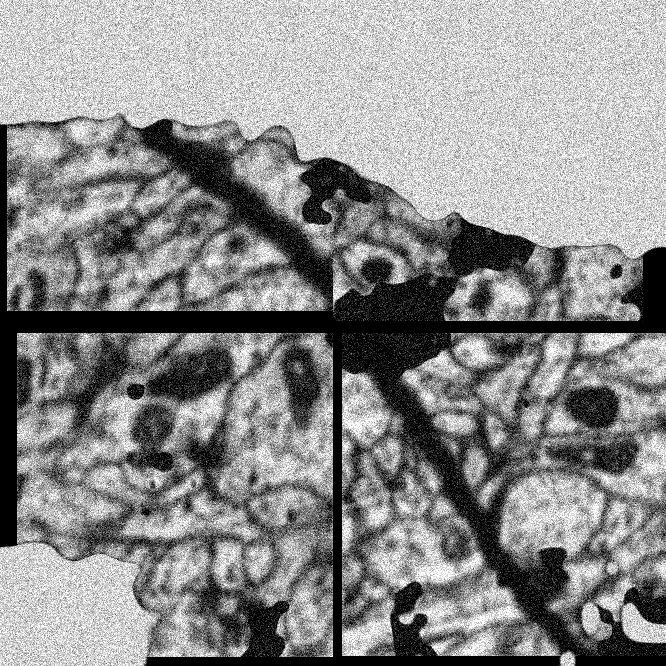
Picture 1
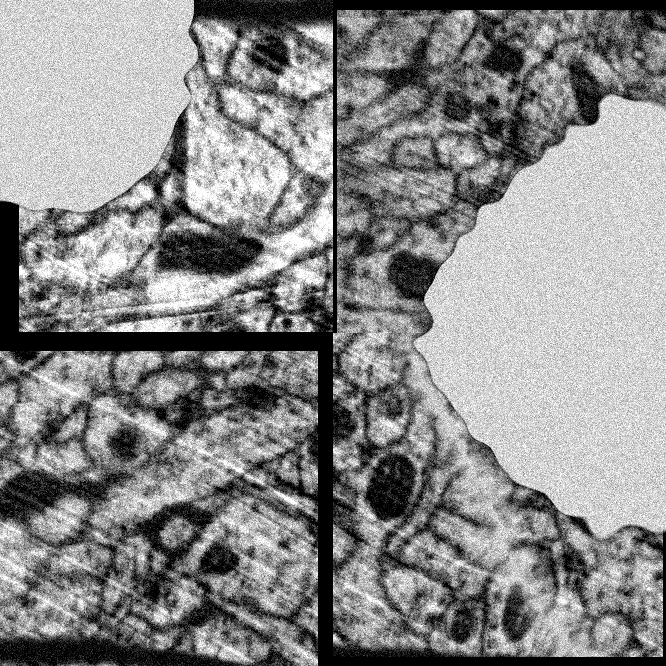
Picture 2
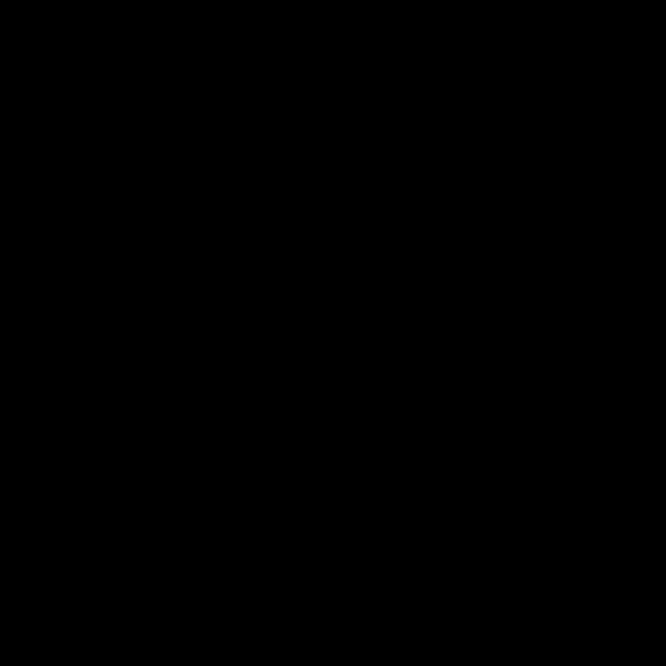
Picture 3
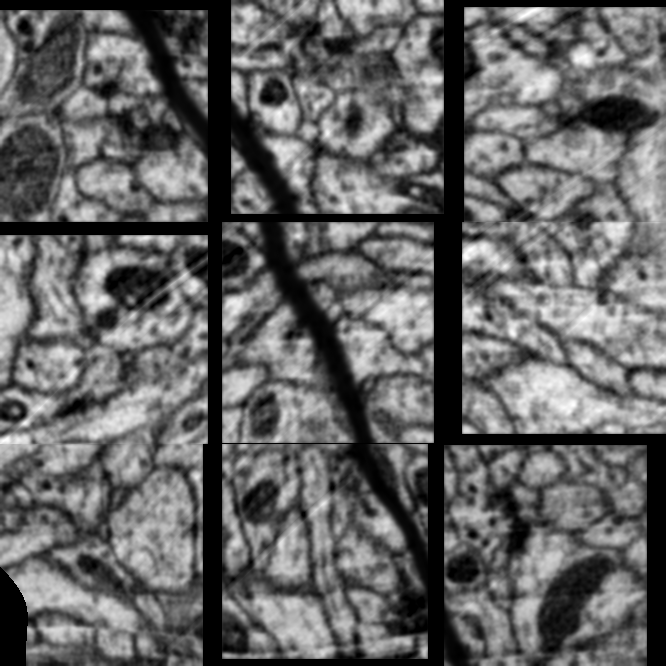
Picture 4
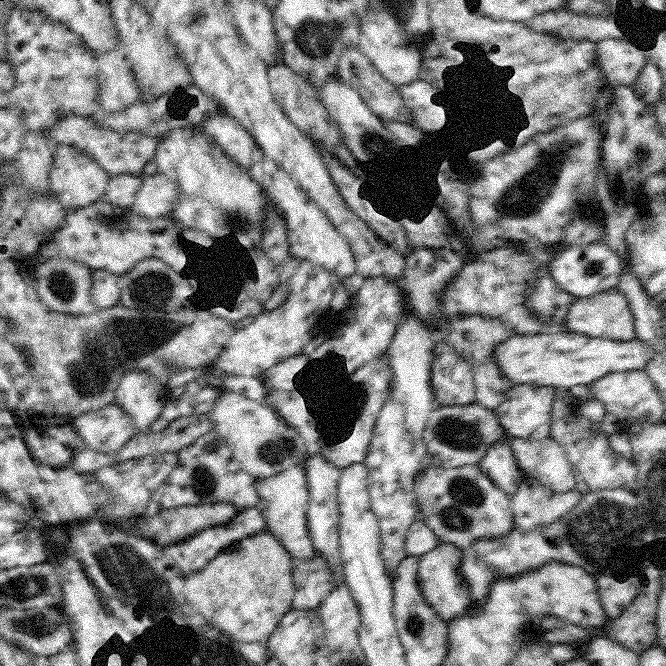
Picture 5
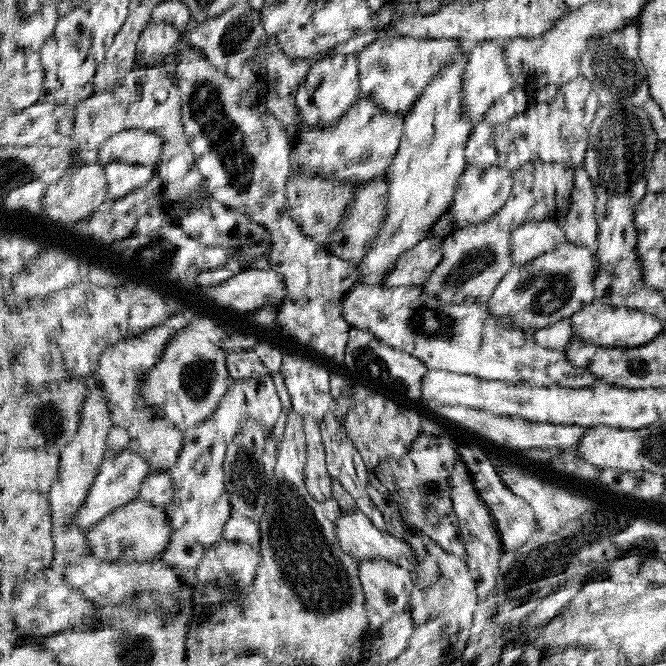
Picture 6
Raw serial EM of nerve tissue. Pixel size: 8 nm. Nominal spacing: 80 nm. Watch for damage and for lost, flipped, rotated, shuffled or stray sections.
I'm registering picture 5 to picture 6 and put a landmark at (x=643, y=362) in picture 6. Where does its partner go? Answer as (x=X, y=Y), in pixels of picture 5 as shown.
(x=421, y=619)

